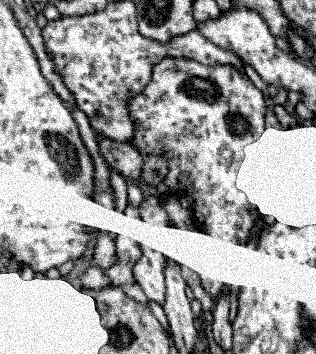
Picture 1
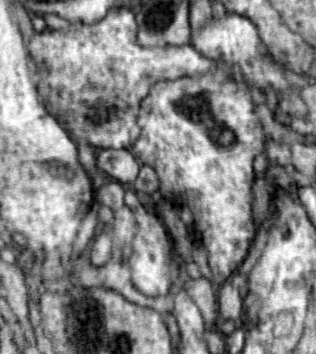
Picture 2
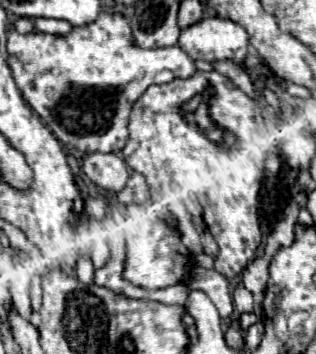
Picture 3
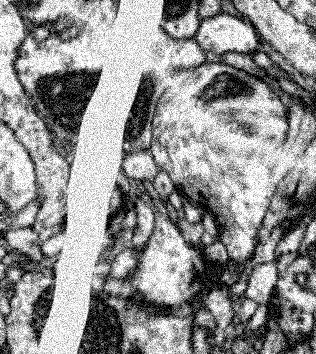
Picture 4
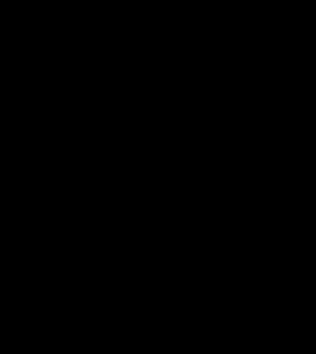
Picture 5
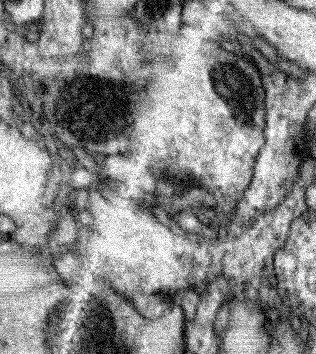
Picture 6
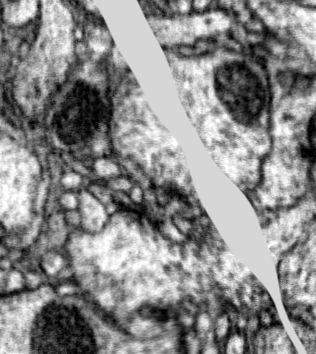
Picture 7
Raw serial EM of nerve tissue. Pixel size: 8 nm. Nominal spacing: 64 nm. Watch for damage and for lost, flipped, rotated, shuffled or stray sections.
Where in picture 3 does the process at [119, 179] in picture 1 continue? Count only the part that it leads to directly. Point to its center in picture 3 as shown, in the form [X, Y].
[94, 207]

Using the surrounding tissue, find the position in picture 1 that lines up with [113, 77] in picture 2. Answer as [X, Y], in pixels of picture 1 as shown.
[113, 67]

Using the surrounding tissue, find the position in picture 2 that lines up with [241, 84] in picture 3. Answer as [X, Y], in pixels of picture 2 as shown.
[243, 78]

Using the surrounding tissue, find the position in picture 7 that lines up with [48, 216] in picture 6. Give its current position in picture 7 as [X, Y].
[37, 221]

